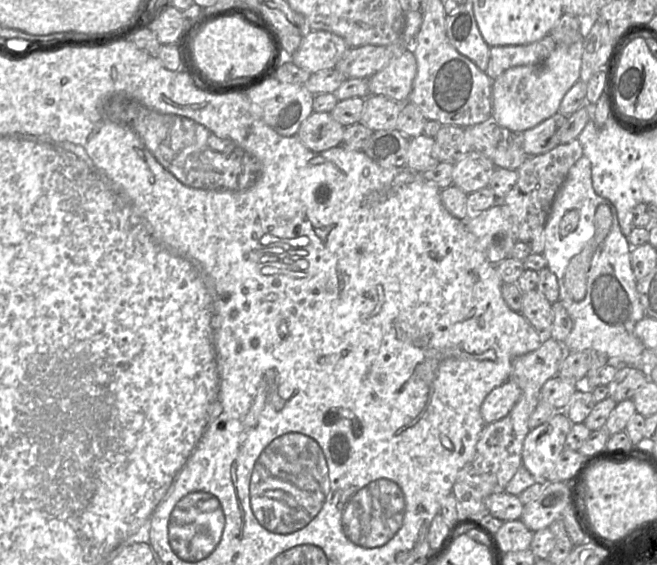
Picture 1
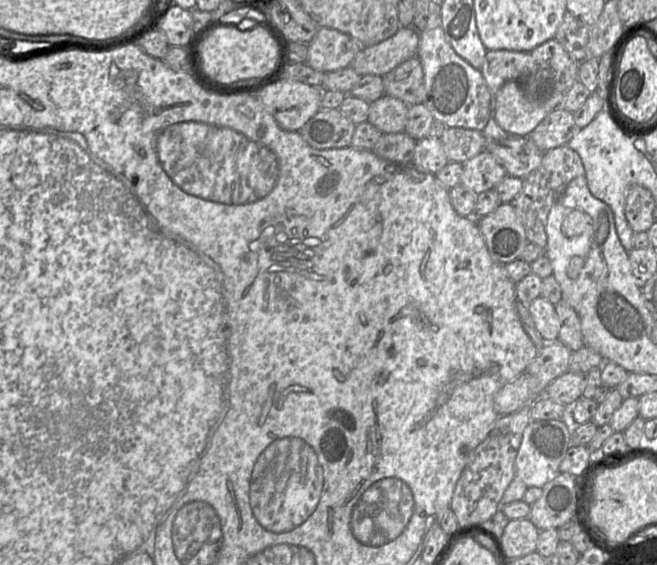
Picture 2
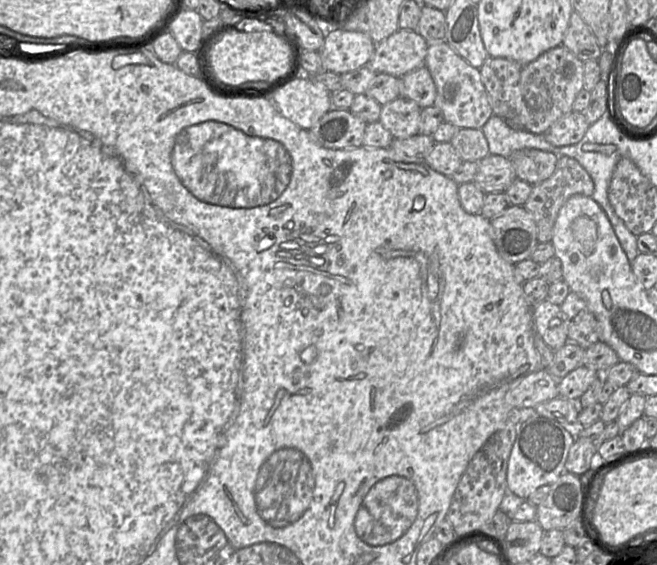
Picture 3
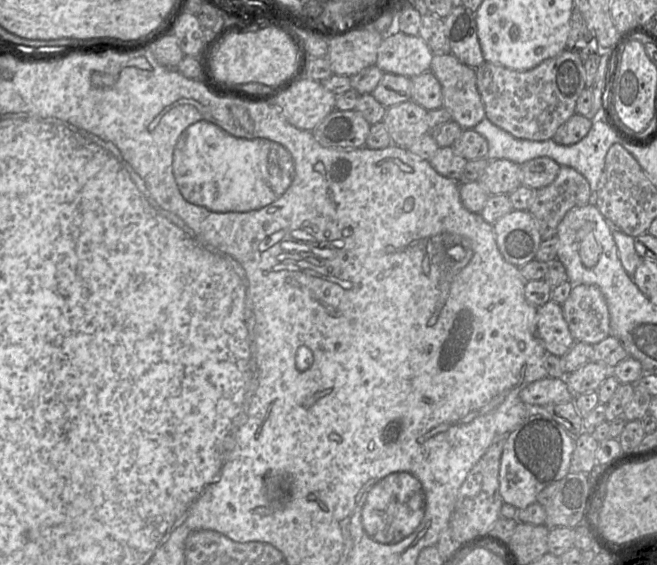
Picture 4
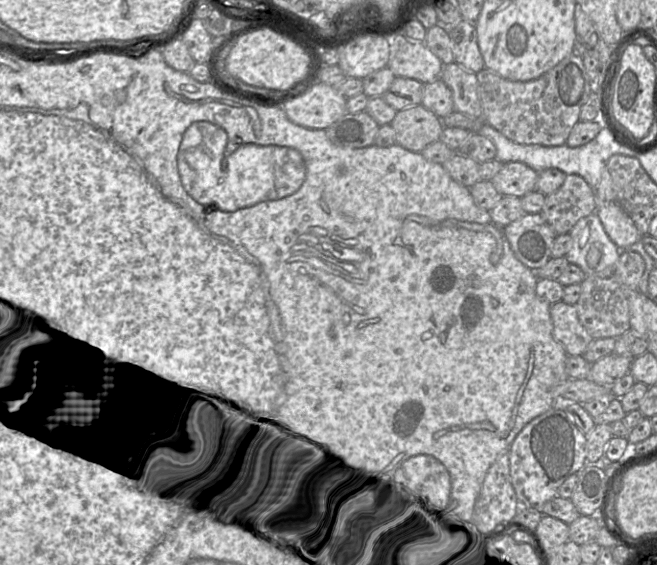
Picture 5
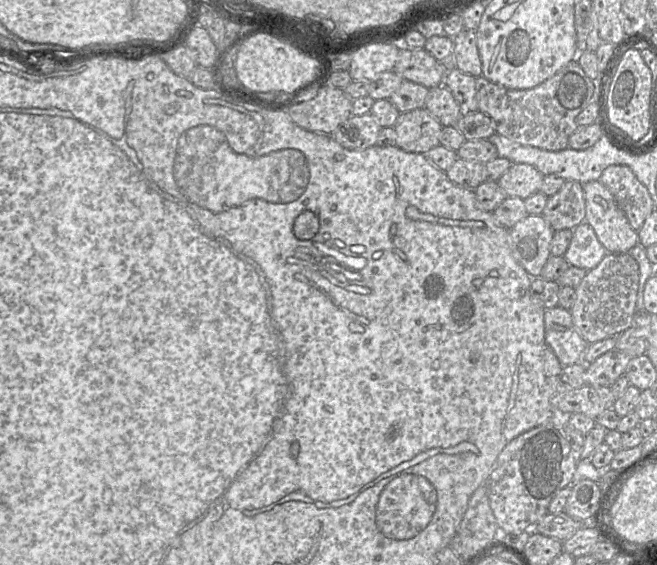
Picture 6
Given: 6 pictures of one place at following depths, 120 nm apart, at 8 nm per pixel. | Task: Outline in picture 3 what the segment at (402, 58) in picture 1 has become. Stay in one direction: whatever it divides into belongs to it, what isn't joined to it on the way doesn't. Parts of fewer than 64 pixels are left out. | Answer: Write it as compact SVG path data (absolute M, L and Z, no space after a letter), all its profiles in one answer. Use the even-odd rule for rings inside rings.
M425 65L405 74L401 80L401 97L414 101L422 109L434 105L436 87L433 78Z

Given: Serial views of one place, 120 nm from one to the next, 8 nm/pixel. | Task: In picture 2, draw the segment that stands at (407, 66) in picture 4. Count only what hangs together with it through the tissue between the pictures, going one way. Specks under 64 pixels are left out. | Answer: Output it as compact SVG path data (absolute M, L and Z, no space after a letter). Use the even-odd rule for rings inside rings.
M413 26L400 27L390 38L368 47L362 47L351 65L360 76L384 76L403 62L417 57L420 32Z

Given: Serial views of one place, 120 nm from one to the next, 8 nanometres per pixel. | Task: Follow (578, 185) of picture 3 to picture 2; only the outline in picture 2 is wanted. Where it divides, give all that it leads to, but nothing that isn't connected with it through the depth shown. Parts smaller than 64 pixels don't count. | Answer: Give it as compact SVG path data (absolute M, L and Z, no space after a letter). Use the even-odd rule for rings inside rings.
M565 144L544 152L542 162L538 168L522 178L522 189L513 204L523 218L523 225L529 242L545 249L547 245L546 223L548 214L568 184L580 175L585 175L582 160L577 152Z

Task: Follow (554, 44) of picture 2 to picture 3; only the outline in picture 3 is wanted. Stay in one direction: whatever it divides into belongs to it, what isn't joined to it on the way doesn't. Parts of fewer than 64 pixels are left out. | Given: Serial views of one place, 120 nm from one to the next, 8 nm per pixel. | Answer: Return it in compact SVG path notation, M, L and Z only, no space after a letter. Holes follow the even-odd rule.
M563 45L554 47L530 63L488 57L479 68L493 114L513 129L544 134L558 119L573 111L573 103L584 88L584 62Z

